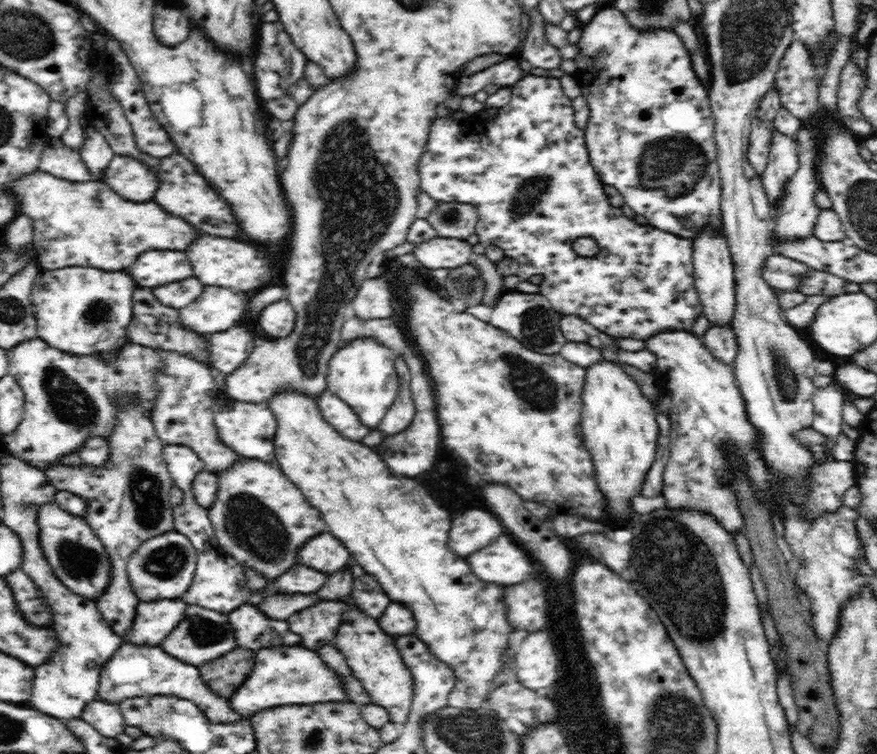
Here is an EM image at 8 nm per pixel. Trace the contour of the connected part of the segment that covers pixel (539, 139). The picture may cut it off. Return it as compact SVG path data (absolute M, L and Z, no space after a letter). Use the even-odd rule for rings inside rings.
M526 76L520 82L512 86L512 100L508 106L500 108L494 122L478 118L477 114L467 114L466 119L458 122L451 114L446 117L436 117L431 124L430 135L428 135L426 151L420 155L420 190L436 202L457 202L471 204L478 211L478 222L475 233L479 242L483 245L493 244L503 250L506 257L514 258L520 262L518 276L528 281L531 276L540 274L543 281L539 284L540 294L548 298L550 305L561 315L575 314L586 319L594 328L600 329L612 338L635 338L639 341L648 340L648 336L661 332L664 329L687 329L692 332L692 326L700 314L703 314L703 307L700 303L698 291L695 287L694 267L692 260L692 241L688 238L676 236L671 232L664 232L658 228L642 224L636 224L634 219L626 217L620 207L614 207L609 197L604 193L604 182L600 180L599 174L595 172L587 153L586 140L583 129L575 125L574 109L570 98L565 96L558 78L542 78L542 76ZM488 124L494 124L494 136L486 136ZM577 238L593 238L599 245L599 253L593 257L582 257L578 255L572 244Z

